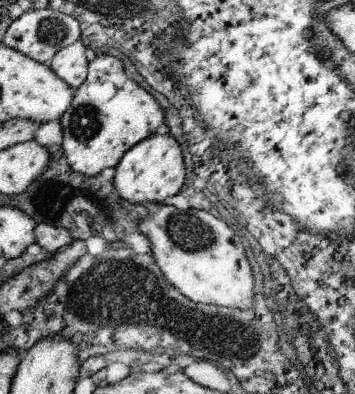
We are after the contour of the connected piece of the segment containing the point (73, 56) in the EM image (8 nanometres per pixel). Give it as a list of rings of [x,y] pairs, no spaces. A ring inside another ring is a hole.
[[[77,41],[71,47],[59,51],[49,65],[55,71],[55,75],[59,75],[59,79],[63,79],[75,91],[87,81],[89,61],[85,61],[83,53],[85,53],[85,45]]]

